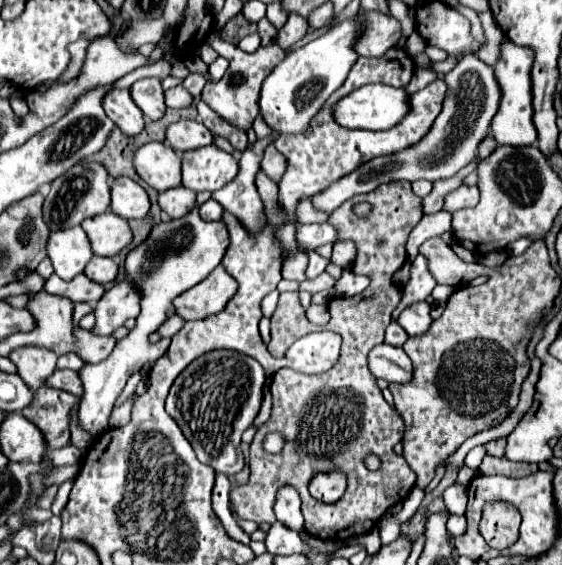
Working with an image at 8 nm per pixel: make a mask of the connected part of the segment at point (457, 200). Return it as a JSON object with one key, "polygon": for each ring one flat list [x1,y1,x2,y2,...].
{"polygon":[[461,184,457,190,453,190,445,196,445,210,455,212,455,210,461,210,461,208,475,206,477,202,479,202,479,188]]}

